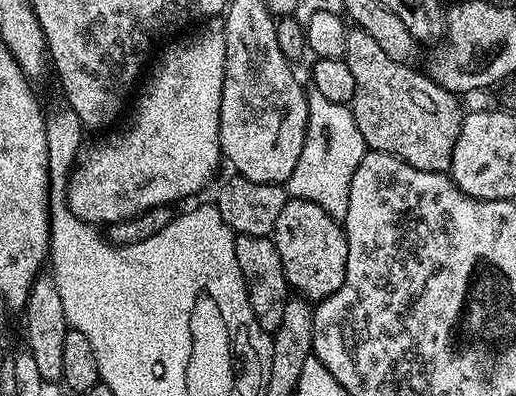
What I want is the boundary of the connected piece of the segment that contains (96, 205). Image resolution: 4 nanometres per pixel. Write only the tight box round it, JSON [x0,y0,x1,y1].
[68,16,226,224]

